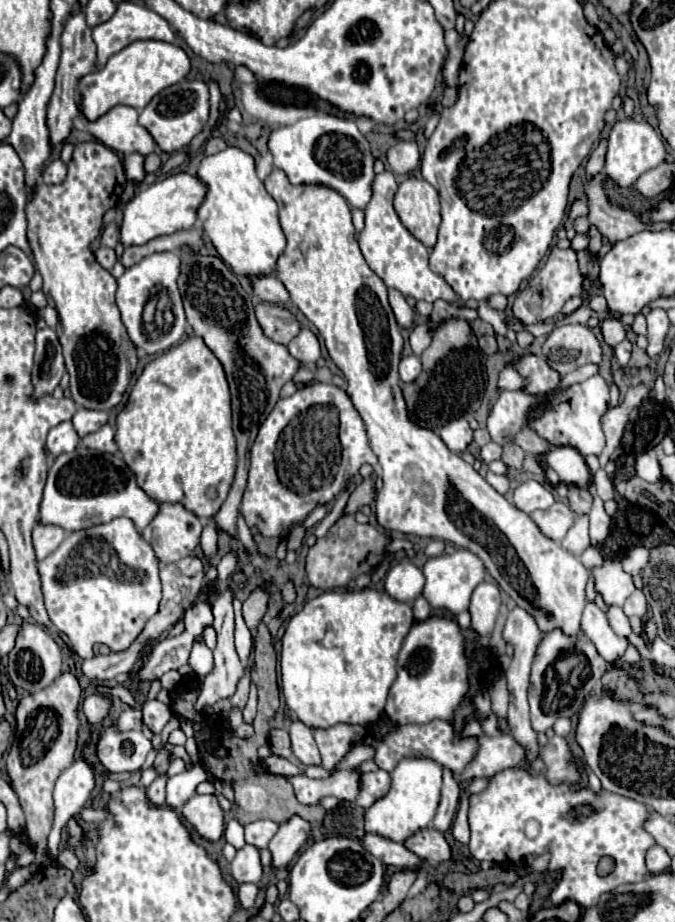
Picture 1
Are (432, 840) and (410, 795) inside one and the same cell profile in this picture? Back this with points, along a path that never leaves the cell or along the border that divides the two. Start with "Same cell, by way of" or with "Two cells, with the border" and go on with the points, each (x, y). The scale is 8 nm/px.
Two cells, with the border (404, 844), (408, 839), (411, 839), (416, 833), (418, 833), (418, 831), (423, 831), (432, 824)

